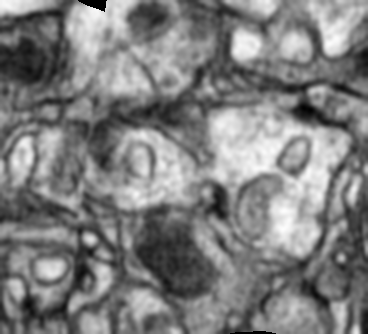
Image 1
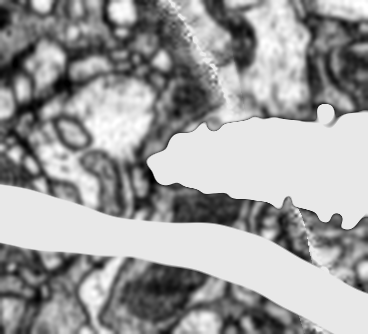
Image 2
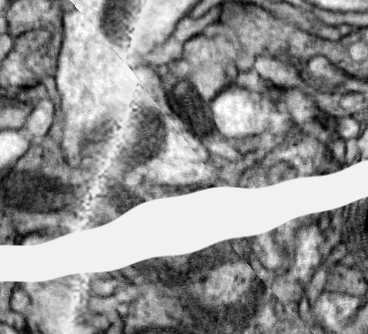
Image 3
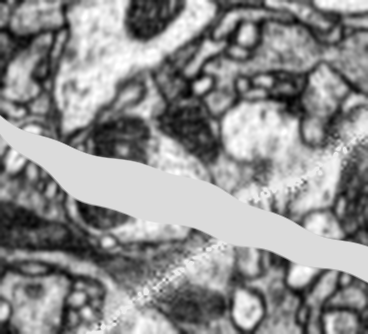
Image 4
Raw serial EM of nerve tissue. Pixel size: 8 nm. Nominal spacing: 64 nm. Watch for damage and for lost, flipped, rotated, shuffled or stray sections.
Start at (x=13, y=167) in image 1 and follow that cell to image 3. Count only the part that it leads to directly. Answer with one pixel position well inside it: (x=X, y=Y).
(x=41, y=123)

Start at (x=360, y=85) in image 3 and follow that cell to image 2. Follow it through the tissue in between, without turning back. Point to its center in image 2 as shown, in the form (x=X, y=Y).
(x=22, y=92)

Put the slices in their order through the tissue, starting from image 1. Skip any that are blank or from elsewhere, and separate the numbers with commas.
1, 2, 4, 3

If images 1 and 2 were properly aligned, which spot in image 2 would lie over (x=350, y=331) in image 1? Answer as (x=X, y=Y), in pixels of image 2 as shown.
(x=3, y=333)

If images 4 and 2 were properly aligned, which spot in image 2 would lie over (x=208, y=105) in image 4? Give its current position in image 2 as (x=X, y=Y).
(x=163, y=83)

